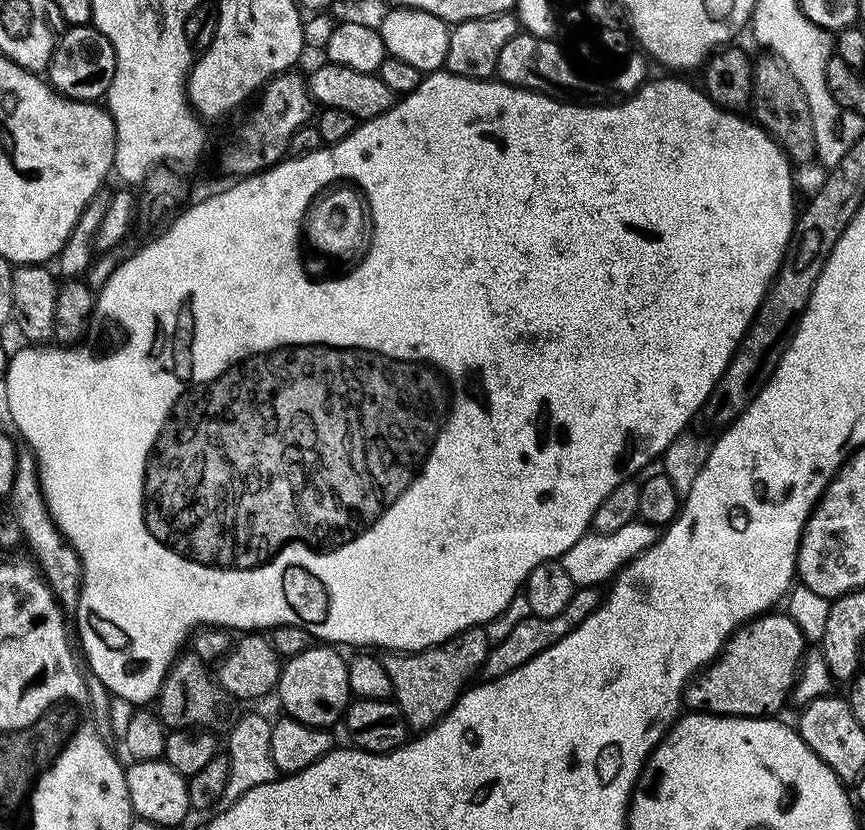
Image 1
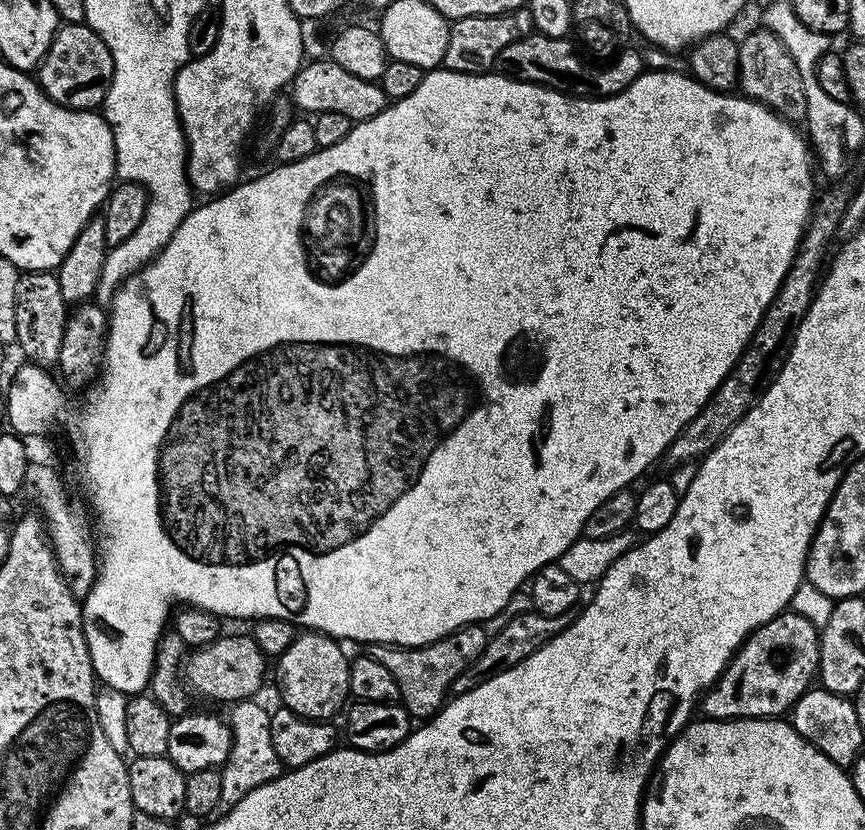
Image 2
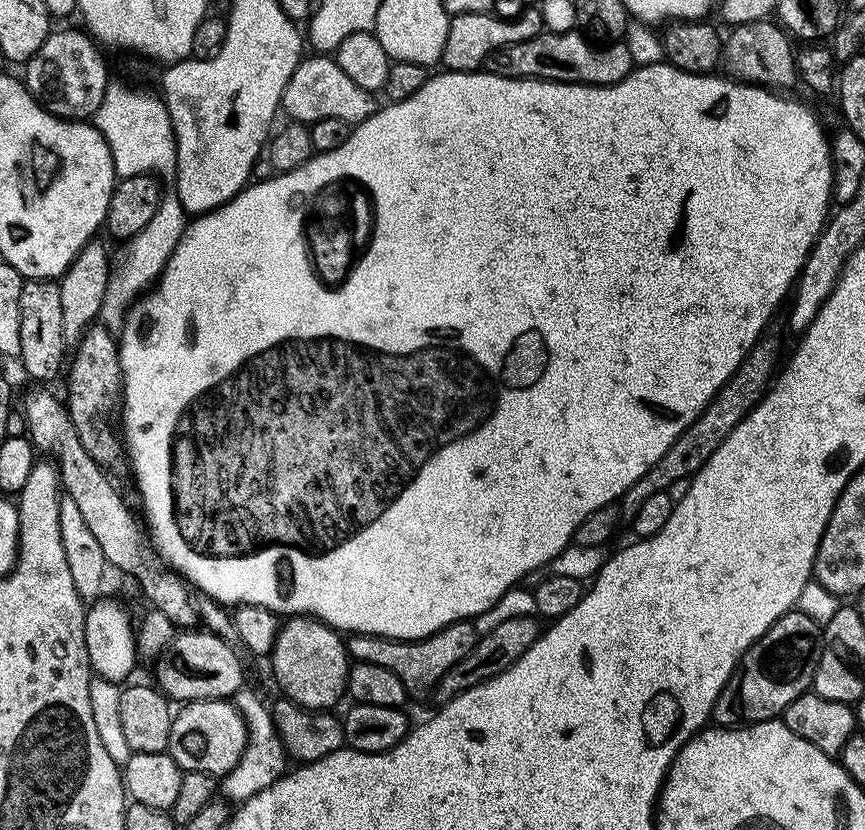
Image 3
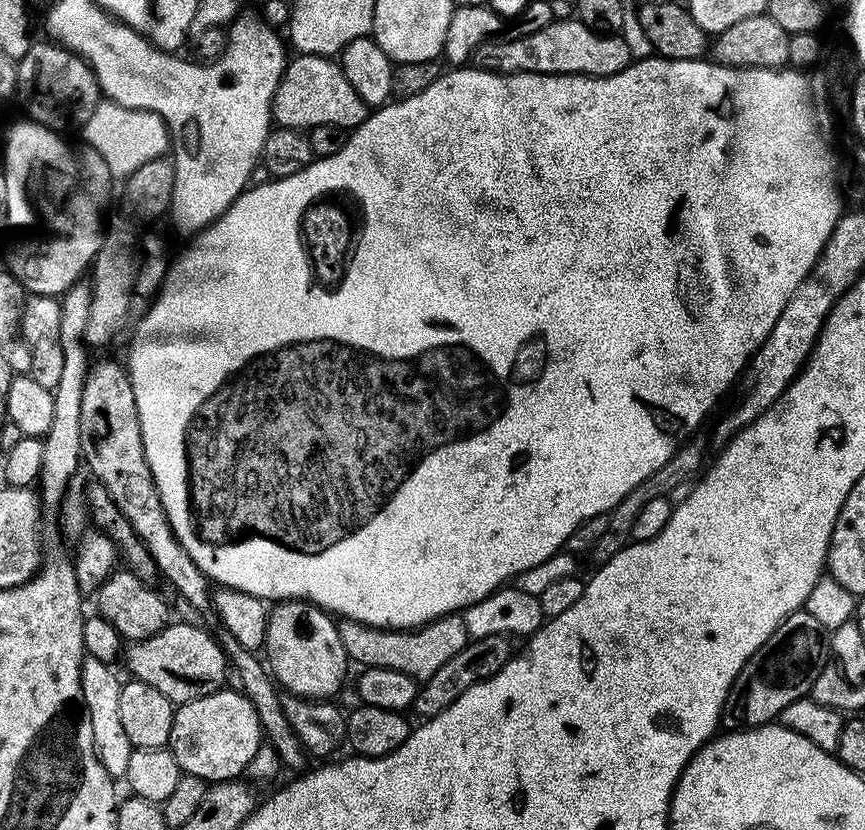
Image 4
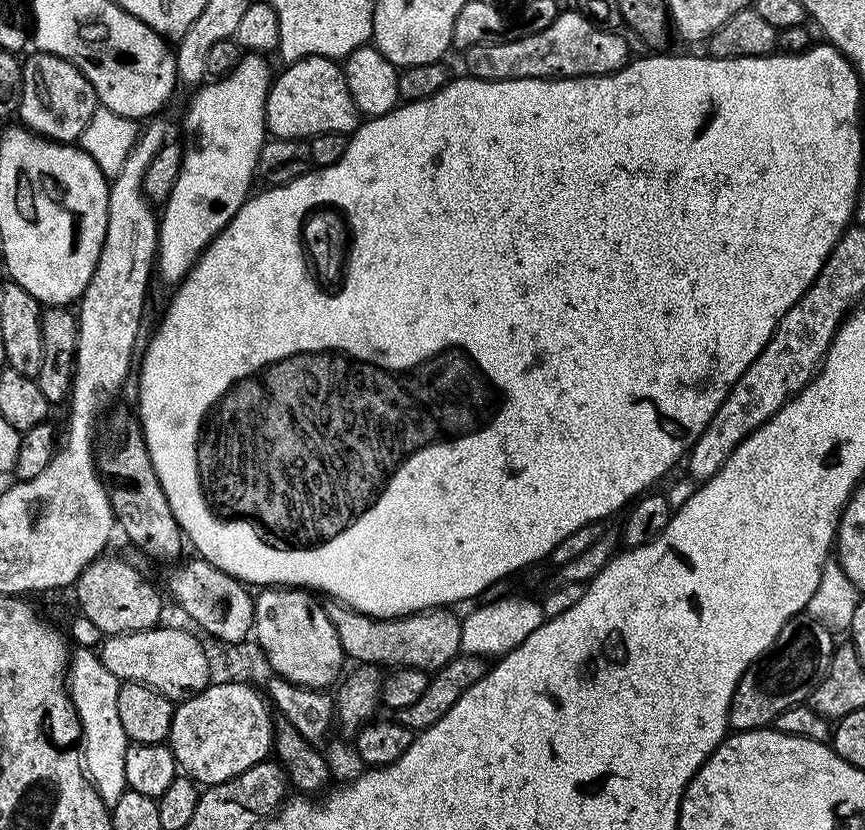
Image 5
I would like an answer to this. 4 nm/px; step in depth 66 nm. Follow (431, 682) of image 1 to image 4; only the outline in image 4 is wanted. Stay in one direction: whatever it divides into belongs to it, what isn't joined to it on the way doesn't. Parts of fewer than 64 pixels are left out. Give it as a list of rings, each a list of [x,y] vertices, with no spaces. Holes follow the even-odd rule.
[[[460,614],[440,616],[437,620],[422,625],[421,628],[411,630],[376,628],[373,624],[346,619],[341,619],[336,629],[338,638],[342,638],[342,646],[353,665],[402,670],[402,674],[410,674],[410,678],[418,682],[430,679],[440,667],[450,662],[450,658],[454,658],[454,654],[458,654],[470,642],[466,622]]]

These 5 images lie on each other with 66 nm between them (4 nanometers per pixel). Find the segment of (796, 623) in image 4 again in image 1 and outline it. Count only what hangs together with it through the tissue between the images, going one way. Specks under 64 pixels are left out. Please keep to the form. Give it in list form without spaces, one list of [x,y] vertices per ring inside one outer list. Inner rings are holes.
[[[772,610],[733,632],[732,637],[724,643],[724,649],[719,656],[703,669],[687,685],[686,704],[689,709],[710,712],[714,716],[754,716],[757,718],[772,718],[776,712],[793,695],[801,667],[806,659],[806,641],[802,630],[798,630],[794,618],[783,611]]]

